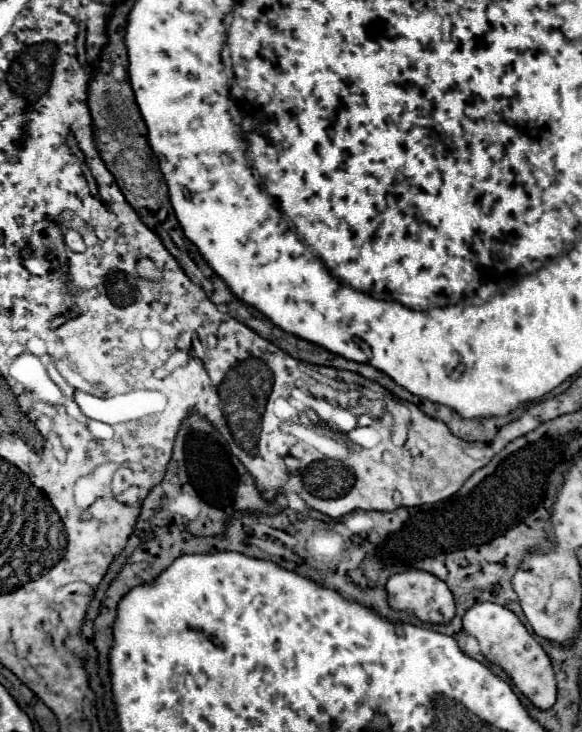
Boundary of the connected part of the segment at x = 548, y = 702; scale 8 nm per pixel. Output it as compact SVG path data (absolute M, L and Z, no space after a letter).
M481 602L475 604L467 614L462 617L465 624L465 632L475 636L481 654L491 662L503 668L503 672L513 680L513 684L527 696L527 700L539 708L549 710L555 704L555 676L551 670L551 662L543 648L537 644L537 640L527 632L527 628L521 624L521 620L507 608L493 604L493 602Z

